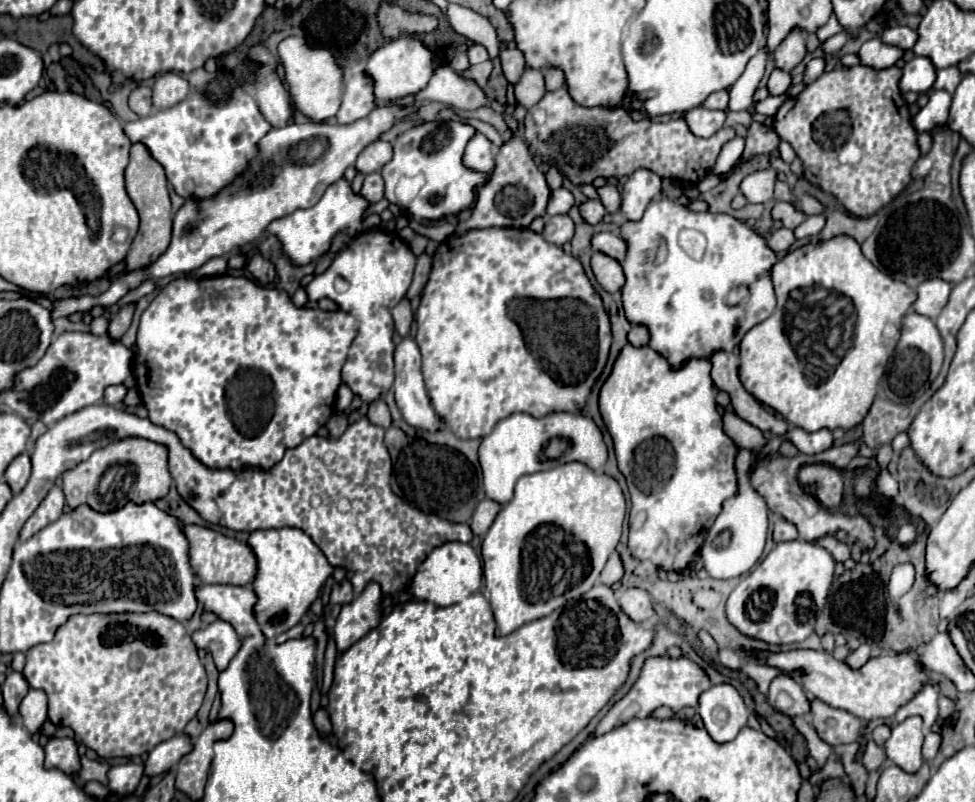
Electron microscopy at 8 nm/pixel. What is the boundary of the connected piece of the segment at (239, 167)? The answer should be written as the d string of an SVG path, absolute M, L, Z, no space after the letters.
M238 87L230 101L212 103L200 91L194 91L180 105L140 117L124 125L130 141L148 147L152 157L164 167L168 181L184 199L204 199L216 195L224 185L234 181L256 155L256 143L270 131L270 123L260 113L254 97Z

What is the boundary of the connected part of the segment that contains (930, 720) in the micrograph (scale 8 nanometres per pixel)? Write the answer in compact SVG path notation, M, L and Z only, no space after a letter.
M924 685L922 691L918 691L914 695L914 699L910 699L904 707L900 707L896 711L896 721L904 721L912 715L920 715L924 719L924 731L928 733L930 727L936 723L938 719L938 687L934 685Z

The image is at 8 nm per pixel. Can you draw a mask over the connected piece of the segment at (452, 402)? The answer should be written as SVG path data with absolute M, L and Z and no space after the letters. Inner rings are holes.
M504 227L472 229L462 235L450 235L446 241L442 241L438 251L432 257L430 279L420 295L420 305L416 311L416 325L418 325L416 343L422 351L422 373L424 373L424 381L426 381L426 391L432 399L436 413L442 417L442 421L446 425L450 425L450 429L462 439L486 437L500 419L504 419L512 413L518 413L518 411L528 413L532 417L544 417L552 411L570 411L570 413L580 411L586 403L586 397L588 397L596 377L600 375L600 371L608 359L610 341L612 341L608 313L602 307L600 295L594 291L592 283L588 281L588 277L582 269L582 263L576 257L566 255L562 251L562 247L544 241L544 237L540 237L540 233L534 233L532 229L504 229ZM542 357L550 363L550 367L556 367L556 369L542 371Z

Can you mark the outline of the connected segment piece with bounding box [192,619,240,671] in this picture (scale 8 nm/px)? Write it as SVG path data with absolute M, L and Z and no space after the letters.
M220 619L208 627L194 631L192 640L198 649L208 649L212 653L214 663L220 671L230 663L230 659L240 649L240 639L234 627L228 625L228 621L220 621Z

